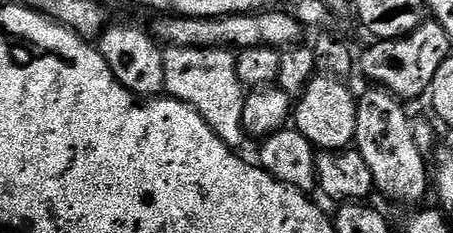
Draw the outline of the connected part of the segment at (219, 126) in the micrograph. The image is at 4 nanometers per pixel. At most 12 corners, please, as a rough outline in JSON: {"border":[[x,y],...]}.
{"border":[[166,47],[165,92],[234,150],[247,141],[237,56]]}

